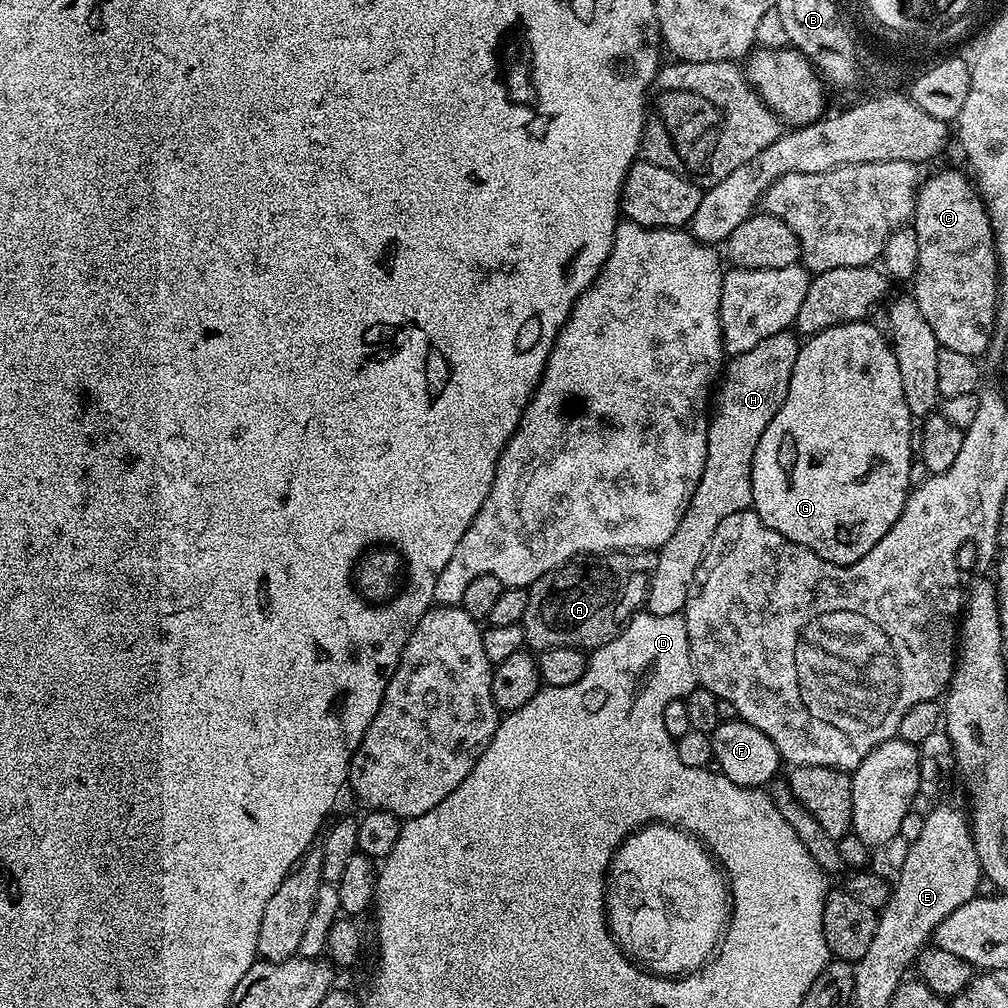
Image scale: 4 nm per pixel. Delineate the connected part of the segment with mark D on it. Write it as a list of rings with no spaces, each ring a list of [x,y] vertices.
[[[641,610],[625,624],[624,628],[601,648],[595,649],[594,656],[608,656],[624,666],[624,672],[632,672],[634,668],[640,668],[640,680],[656,680],[656,696],[664,702],[664,692],[670,694],[670,700],[679,700],[690,695],[697,688],[696,675],[690,662],[690,646],[686,634],[686,622],[683,615],[655,616],[652,612]]]

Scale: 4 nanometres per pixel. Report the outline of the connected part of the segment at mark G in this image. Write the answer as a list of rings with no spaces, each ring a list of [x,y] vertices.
[[[856,320],[853,324],[839,324],[833,328],[823,328],[817,336],[807,337],[801,343],[798,350],[798,358],[794,358],[794,370],[790,374],[790,386],[786,390],[786,402],[782,402],[778,414],[774,414],[774,418],[770,418],[770,426],[766,426],[766,430],[762,430],[762,438],[758,438],[758,446],[754,450],[754,462],[752,463],[752,508],[758,514],[758,518],[762,518],[762,522],[766,522],[766,526],[770,526],[770,530],[778,530],[778,534],[782,534],[782,538],[790,538],[790,542],[798,542],[802,546],[814,550],[814,554],[818,554],[818,558],[822,558],[826,562],[834,562],[835,564],[853,564],[858,562],[866,554],[870,554],[870,550],[874,550],[874,546],[878,546],[878,542],[882,542],[882,534],[886,534],[886,530],[890,530],[890,526],[894,526],[898,522],[899,515],[902,514],[904,503],[909,495],[910,485],[913,483],[914,428],[912,432],[912,424],[914,424],[914,418],[910,414],[910,406],[906,406],[906,394],[902,394],[902,374],[898,374],[898,362],[896,361],[896,355],[892,353],[889,337],[881,329],[880,332],[872,325],[872,322]]]

